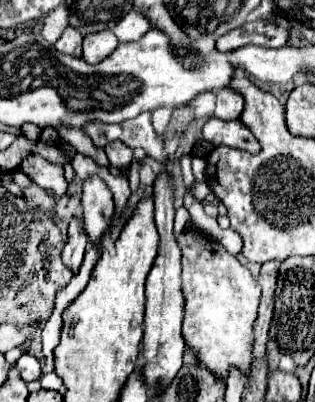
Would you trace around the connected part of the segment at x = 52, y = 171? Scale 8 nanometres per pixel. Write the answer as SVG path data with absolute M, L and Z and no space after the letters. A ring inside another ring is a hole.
M28 156L20 166L20 172L30 176L30 180L42 188L50 188L56 192L56 196L62 196L68 188L68 182L64 178L64 166L52 164L42 156Z

